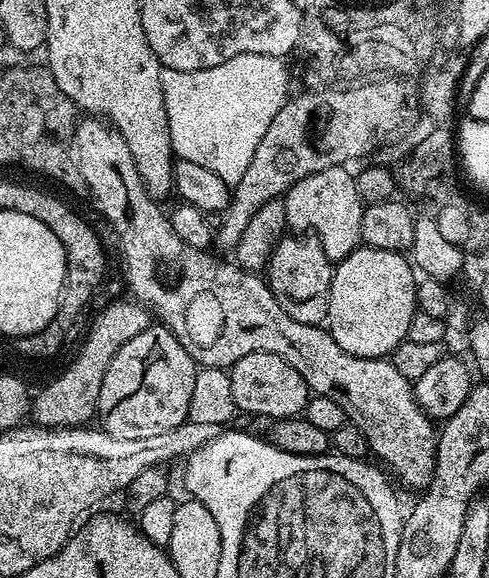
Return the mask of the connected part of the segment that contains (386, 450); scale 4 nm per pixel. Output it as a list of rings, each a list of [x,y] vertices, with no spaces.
[[[160,202],[153,209],[149,209],[149,203],[123,203],[115,207],[115,213],[104,215],[103,219],[109,227],[113,226],[117,234],[117,243],[125,258],[123,279],[128,290],[129,287],[133,290],[132,298],[148,308],[156,318],[157,315],[161,318],[158,320],[178,339],[197,365],[228,369],[235,361],[239,361],[239,357],[247,357],[247,353],[275,353],[283,357],[291,369],[301,374],[313,395],[331,397],[331,401],[345,410],[348,422],[355,424],[359,433],[367,437],[370,452],[374,456],[378,455],[382,459],[380,462],[390,472],[393,470],[409,487],[428,487],[437,464],[439,431],[434,420],[425,415],[415,401],[411,380],[403,377],[388,358],[355,357],[347,353],[347,349],[339,349],[335,337],[331,337],[324,326],[295,321],[295,317],[290,317],[287,309],[275,301],[275,293],[271,293],[268,282],[260,274],[247,271],[233,261],[224,263],[216,259],[221,257],[208,250],[200,251],[187,245],[187,241],[175,233],[169,215],[164,212]]]

